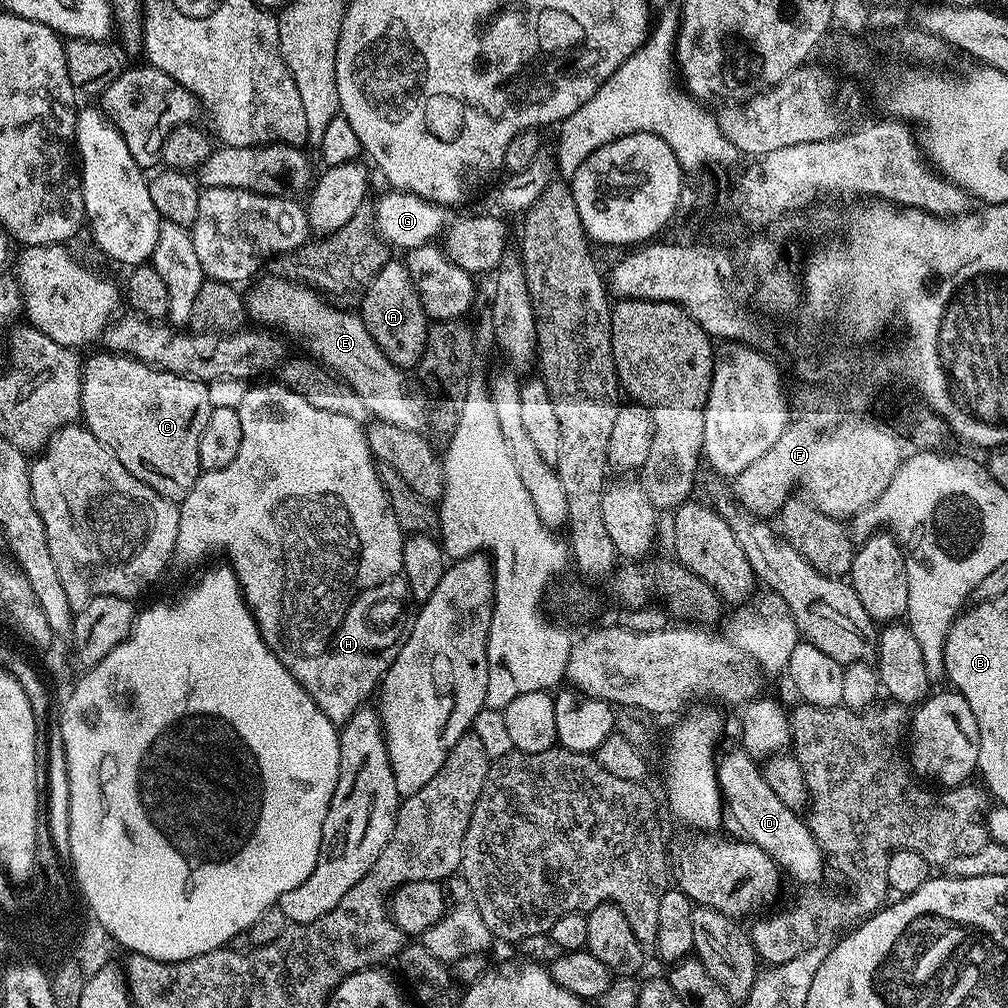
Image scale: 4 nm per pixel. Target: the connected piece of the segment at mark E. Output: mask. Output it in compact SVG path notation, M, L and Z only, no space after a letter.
M287 278L267 279L257 279L251 285L253 288L246 292L246 316L249 321L301 344L305 348L301 349L317 364L323 364L329 372L358 390L362 402L366 402L369 417L390 422L390 426L402 426L402 430L424 432L427 429L428 420L408 389L405 369L390 362L379 349L360 315L329 302L306 284L297 284Z

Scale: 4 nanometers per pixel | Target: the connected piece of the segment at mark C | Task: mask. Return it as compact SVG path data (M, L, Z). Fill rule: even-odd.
M97 350L82 364L82 398L80 414L83 427L98 438L109 450L146 486L150 486L167 500L179 502L194 486L202 471L198 462L198 442L202 439L202 430L210 422L213 408L210 406L210 390L203 380L189 376L179 376L173 372L162 372L148 364L118 352Z

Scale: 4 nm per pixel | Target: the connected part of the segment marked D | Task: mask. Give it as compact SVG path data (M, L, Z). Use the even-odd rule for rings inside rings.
M736 746L728 753L719 757L716 765L716 777L720 783L720 792L724 797L727 815L732 816L734 823L740 827L739 835L745 840L749 840L754 846L758 846L762 850L766 850L766 854L770 854L770 858L774 858L774 862L780 865L785 873L788 872L797 880L798 883L804 884L800 886L816 886L820 879L824 876L824 868L826 869L826 861L824 859L824 851L818 846L816 836L813 835L812 829L808 827L803 819L798 817L797 809L785 806L778 799L778 794L774 794L774 790L770 790L770 785L766 783L761 765L752 759L752 755L746 751L743 746Z

